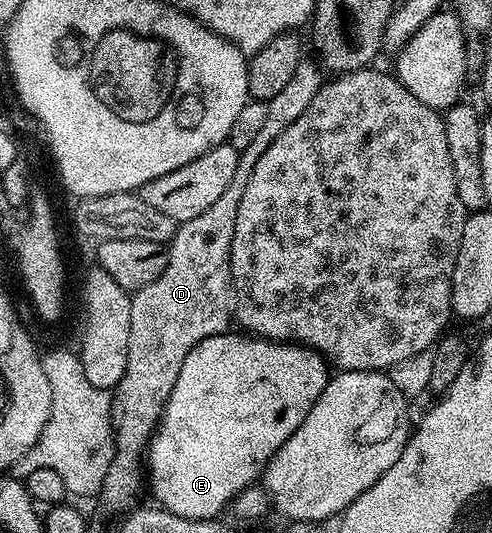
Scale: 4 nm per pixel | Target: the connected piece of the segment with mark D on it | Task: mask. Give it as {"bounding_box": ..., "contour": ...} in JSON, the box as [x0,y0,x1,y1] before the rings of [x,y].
{"bounding_box":[100,60,324,512],"contour":[[[303,60],[300,64],[296,64],[296,73],[288,79],[288,84],[284,84],[283,90],[277,96],[272,96],[272,100],[266,103],[268,113],[266,113],[264,124],[260,128],[259,134],[252,140],[252,144],[248,144],[248,148],[244,148],[239,153],[236,173],[232,175],[232,184],[228,184],[227,190],[220,195],[220,200],[214,201],[205,212],[200,212],[200,216],[192,216],[192,220],[181,223],[175,229],[174,238],[168,244],[168,264],[164,268],[164,272],[160,272],[160,276],[156,276],[156,280],[152,280],[152,284],[141,286],[139,290],[133,291],[130,299],[132,332],[128,332],[128,368],[124,368],[124,376],[120,376],[117,386],[112,391],[112,405],[110,407],[110,416],[114,423],[114,449],[116,453],[112,464],[108,468],[108,476],[104,476],[104,484],[102,485],[100,495],[100,501],[110,510],[122,510],[121,512],[126,512],[139,505],[138,493],[144,490],[144,478],[140,473],[144,466],[144,455],[150,445],[150,439],[154,437],[154,432],[162,420],[162,414],[168,404],[168,396],[172,396],[172,388],[176,388],[176,378],[180,376],[180,367],[184,364],[184,356],[188,356],[188,352],[192,352],[192,348],[196,348],[196,344],[200,344],[217,334],[225,334],[231,329],[232,287],[230,284],[230,249],[232,248],[232,232],[236,228],[236,208],[240,208],[240,196],[244,196],[244,187],[248,185],[248,176],[252,176],[252,168],[256,168],[256,160],[260,160],[260,156],[264,156],[264,152],[268,152],[268,144],[272,144],[272,140],[276,140],[276,136],[280,136],[280,132],[284,132],[284,128],[288,128],[288,124],[292,124],[292,120],[299,118],[304,113],[304,108],[308,108],[308,104],[312,104],[312,96],[316,96],[316,92],[321,88],[323,81],[324,70],[317,61],[311,60],[310,62],[310,60]]]}

